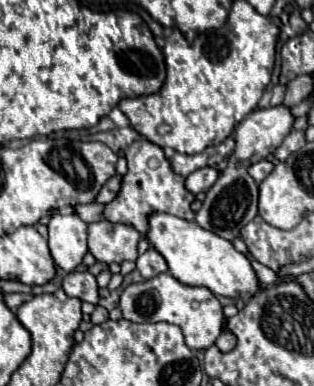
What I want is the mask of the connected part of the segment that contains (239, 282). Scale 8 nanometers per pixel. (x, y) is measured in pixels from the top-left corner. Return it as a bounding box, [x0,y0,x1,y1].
[148,213,260,299]

